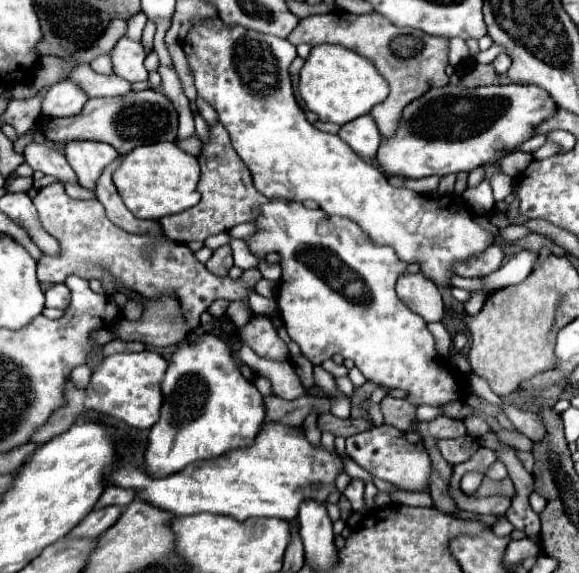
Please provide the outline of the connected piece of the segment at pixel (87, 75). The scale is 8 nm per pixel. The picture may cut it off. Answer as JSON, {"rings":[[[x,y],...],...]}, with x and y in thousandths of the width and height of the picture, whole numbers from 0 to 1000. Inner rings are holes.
{"rings":[[[131,108],[117,129],[117,136],[135,147],[152,171],[176,171],[176,168],[207,168],[225,161],[225,143],[207,133],[180,133],[166,129],[155,112]]]}

